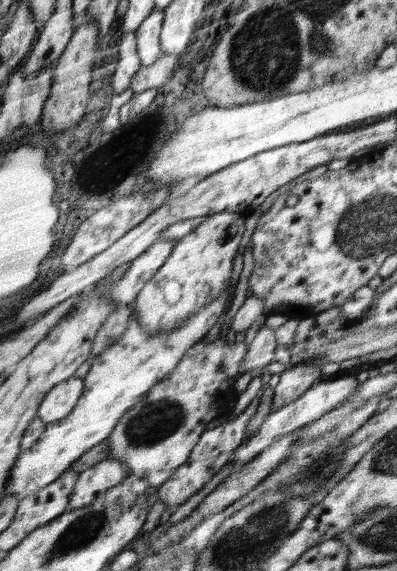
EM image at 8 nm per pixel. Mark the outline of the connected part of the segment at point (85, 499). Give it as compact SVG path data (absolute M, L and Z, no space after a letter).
M108 458L78 474L83 475L83 479L79 479L79 491L75 491L75 499L71 499L71 511L91 505L101 494L131 477L127 464Z

